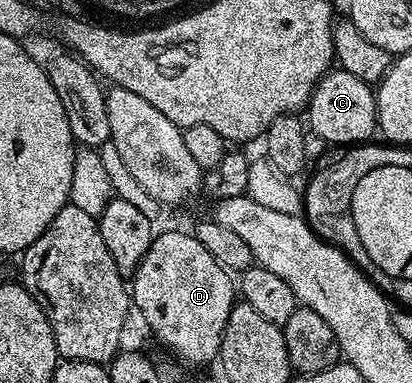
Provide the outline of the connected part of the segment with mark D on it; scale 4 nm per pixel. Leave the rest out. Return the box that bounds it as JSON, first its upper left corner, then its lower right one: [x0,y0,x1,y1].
[130,232,238,364]

